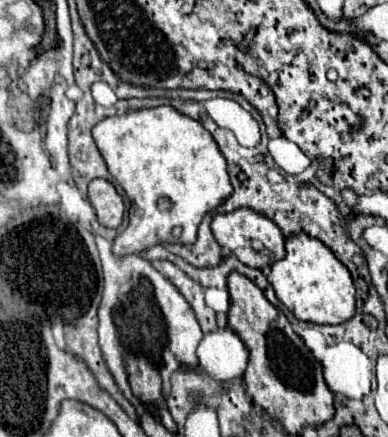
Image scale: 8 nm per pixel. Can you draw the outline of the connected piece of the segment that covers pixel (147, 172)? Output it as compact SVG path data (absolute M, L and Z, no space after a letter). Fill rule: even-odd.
M162 105L154 109L140 109L140 111L108 117L92 129L92 135L108 165L110 175L118 181L118 185L126 191L130 199L132 217L130 217L130 225L114 239L112 249L116 255L142 253L144 249L150 249L156 243L180 243L180 245L196 243L198 225L202 223L204 215L214 211L232 195L226 159L220 153L218 145L214 143L212 135L198 121L178 113L174 107ZM160 199L168 201L166 209L160 209L158 205Z

